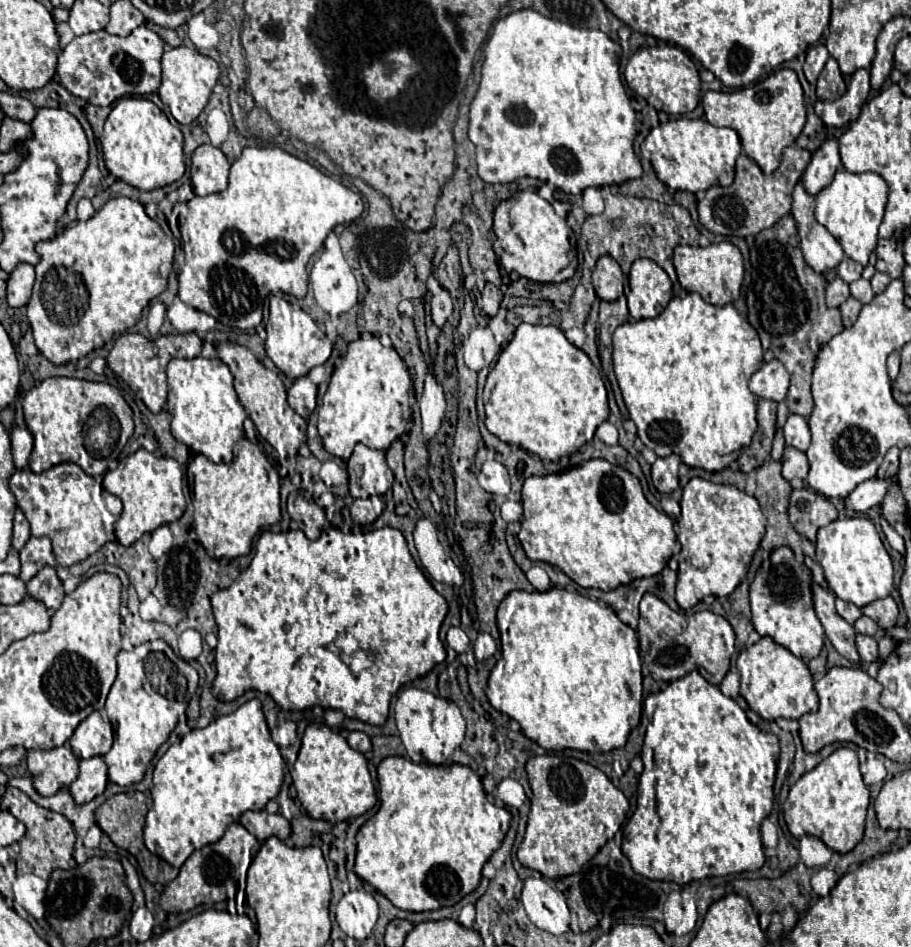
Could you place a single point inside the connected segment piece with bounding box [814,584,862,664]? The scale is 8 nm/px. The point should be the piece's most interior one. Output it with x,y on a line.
841,634

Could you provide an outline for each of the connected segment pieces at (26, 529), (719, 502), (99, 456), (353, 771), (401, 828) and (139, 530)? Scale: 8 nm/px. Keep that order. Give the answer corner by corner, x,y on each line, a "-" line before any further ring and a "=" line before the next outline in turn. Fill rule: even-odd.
18,508
16,510
16,516
14,516
14,538
12,538
12,548
16,552
20,552
24,548
24,544
28,542
30,538
30,524
26,520
26,516
22,514
22,510
=
692,478
684,486
680,508
678,540
682,552
678,556
676,602
680,608
690,610
704,596
728,596
734,592
764,536
766,518
754,496
736,486
714,484
702,478
=
46,378
24,396
22,408
26,426
34,438
30,470
36,474
60,462
74,462
88,476
102,476
108,464
118,460
134,432
130,406
118,388
106,382
=
310,724
302,736
298,758
290,770
296,796
308,814
316,820
340,822
358,818
376,804
376,792
366,758
352,750
338,732
326,724
=
388,756
378,766
378,782
380,808
356,834
356,876
382,892
396,908
408,912
454,906
476,890
482,880
482,866
500,848
512,820
510,810
488,802
480,776
462,764
414,764
400,756
=
144,448
130,454
126,460
118,464
118,468
106,472
102,486
118,496
124,504
120,518
114,522
116,538
122,546
134,544
144,534
156,530
162,524
170,524
184,514
186,500
183,492
184,469
174,458
156,456
146,452

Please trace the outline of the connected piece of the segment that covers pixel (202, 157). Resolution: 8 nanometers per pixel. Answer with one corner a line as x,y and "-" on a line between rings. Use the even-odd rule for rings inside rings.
212,144
198,146
192,154
192,188
198,196
222,192
228,186
230,164
220,148

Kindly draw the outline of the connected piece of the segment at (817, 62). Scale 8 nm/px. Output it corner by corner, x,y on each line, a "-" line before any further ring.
818,44
818,46
814,46
814,48
808,50
806,62
804,62
804,74
806,74
806,78
808,78
810,84
816,84
816,78
822,72
822,68
824,68
824,64
826,64
828,58
830,58
830,54
828,54
828,50
826,50
824,44

